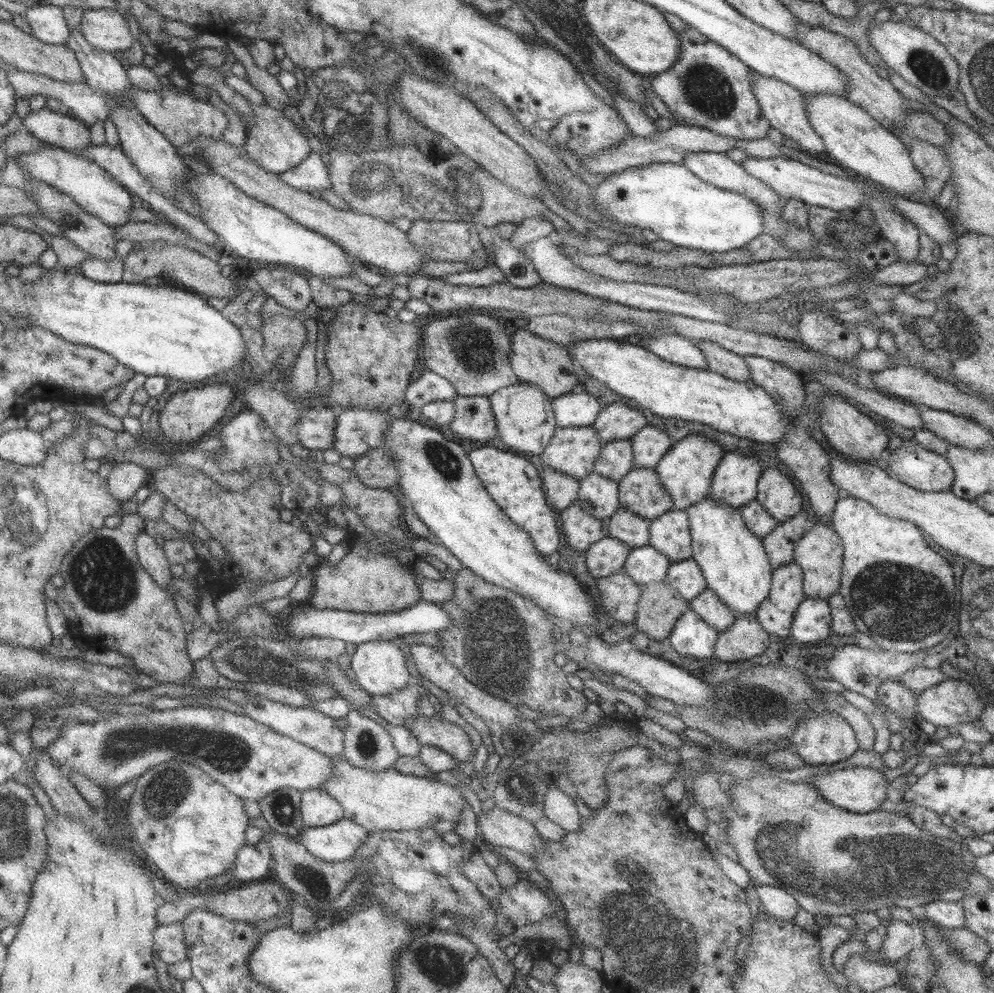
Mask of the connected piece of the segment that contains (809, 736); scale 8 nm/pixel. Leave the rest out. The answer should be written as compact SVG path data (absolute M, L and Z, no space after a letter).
M816 714L807 722L799 723L790 736L793 750L809 765L836 764L850 758L860 748L854 729L840 716L832 714Z

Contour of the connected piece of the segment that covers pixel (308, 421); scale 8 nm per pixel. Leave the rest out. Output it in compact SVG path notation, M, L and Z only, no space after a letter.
M326 406L310 407L302 410L296 422L296 437L304 449L326 451L332 449L335 442L337 418L340 408Z

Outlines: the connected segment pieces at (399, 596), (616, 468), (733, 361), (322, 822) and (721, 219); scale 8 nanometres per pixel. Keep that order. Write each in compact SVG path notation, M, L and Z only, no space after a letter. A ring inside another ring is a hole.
M355 538L353 541L349 541L349 546L349 552L338 564L331 566L324 563L313 570L315 575L315 590L306 601L307 604L318 609L385 614L398 612L415 605L418 601L422 601L422 591L420 591L418 583L414 580L413 567L402 567L402 564L398 561L398 557L390 555L390 551L384 551L384 553L371 552L368 548L369 544L365 540Z
M622 439L603 444L593 472L619 482L635 468L632 444Z
M699 341L696 343L708 361L708 369L712 372L722 374L726 378L732 378L732 381L747 382L750 381L750 369L744 357L734 354L720 344L710 341Z
M306 790L301 796L301 815L306 827L326 826L338 822L345 810L336 798L324 790Z
M651 162L611 173L597 185L593 195L622 226L652 230L676 246L706 252L740 248L765 229L760 206L752 198L708 184L683 164Z

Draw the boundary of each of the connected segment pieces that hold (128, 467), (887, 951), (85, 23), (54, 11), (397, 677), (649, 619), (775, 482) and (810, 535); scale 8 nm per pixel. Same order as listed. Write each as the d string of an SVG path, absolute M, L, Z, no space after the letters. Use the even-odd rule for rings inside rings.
M116 463L107 478L108 492L118 500L132 499L136 490L144 486L147 471L133 463Z
M889 920L887 929L881 954L891 961L899 961L913 950L914 928L903 920Z
M86 9L83 13L79 29L93 48L112 54L131 49L135 41L122 14L110 9Z
M53 4L29 7L25 12L32 36L45 44L65 45L71 30L62 7Z
M374 640L357 645L351 667L367 693L386 696L412 682L405 654L395 640Z
M668 580L652 582L646 585L640 585L642 590L640 600L638 601L638 612L635 618L636 626L642 632L645 632L649 638L657 641L663 641L670 636L674 630L674 624L680 618L681 614L687 610L689 601L681 597L675 588L672 588Z
M768 468L758 479L757 500L778 523L795 517L802 511L802 494L776 468Z
M831 524L810 525L803 538L796 543L794 562L803 569L803 590L807 597L829 599L840 590L843 570L844 544Z

